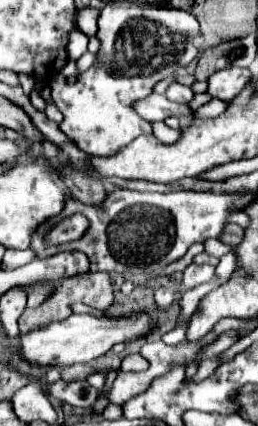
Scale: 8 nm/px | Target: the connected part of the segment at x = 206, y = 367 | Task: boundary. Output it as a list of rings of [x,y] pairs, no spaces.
[[[213,360],[213,362],[201,362],[197,373],[189,382],[199,382],[205,378],[208,378],[215,372],[218,366],[220,366],[220,363],[216,360]]]

